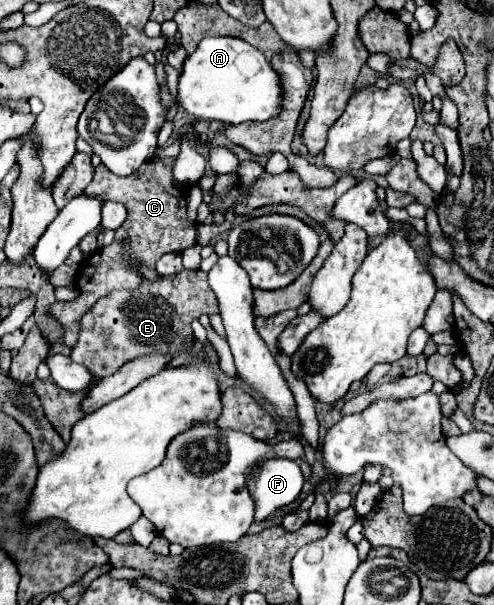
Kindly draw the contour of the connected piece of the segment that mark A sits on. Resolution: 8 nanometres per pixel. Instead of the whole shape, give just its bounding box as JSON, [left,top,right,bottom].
[179,36,283,124]

